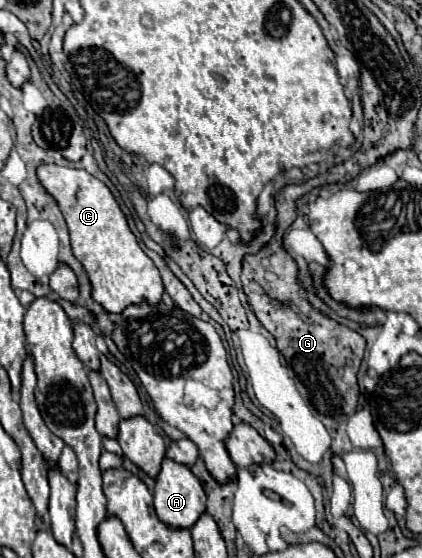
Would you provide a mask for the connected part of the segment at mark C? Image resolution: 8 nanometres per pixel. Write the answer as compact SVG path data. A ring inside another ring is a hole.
M52 163L40 165L36 169L36 177L46 193L54 197L58 209L64 215L72 253L82 263L90 279L92 299L108 313L120 313L124 307L140 303L142 299L152 301L154 305L160 303L164 293L160 273L140 249L110 189L84 169L60 167Z

